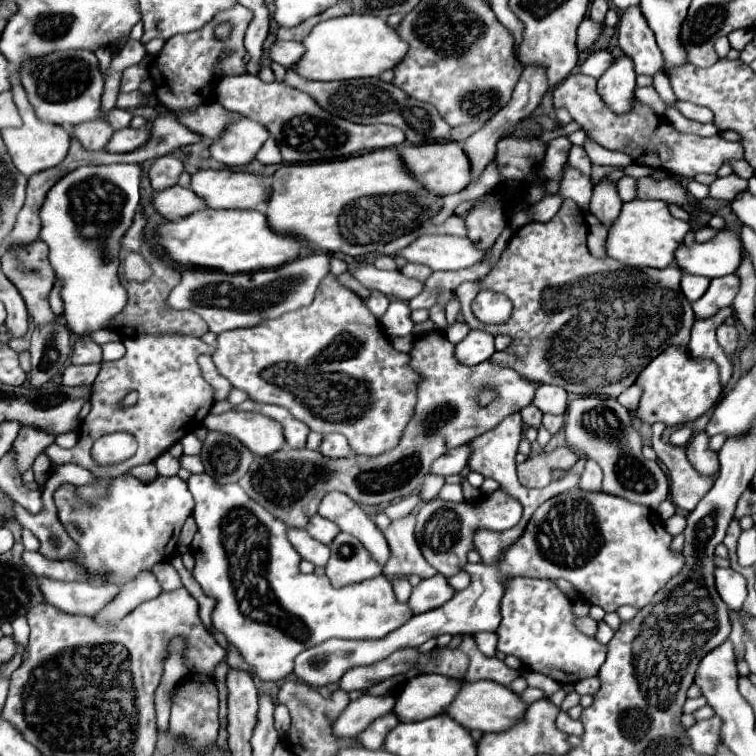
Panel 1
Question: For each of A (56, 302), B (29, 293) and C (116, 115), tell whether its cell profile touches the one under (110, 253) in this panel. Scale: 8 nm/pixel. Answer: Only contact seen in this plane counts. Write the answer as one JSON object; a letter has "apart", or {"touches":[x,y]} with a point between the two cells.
{"A":{"touches":[61,296]},"B":{"touches":[48,257]},"C":"apart"}

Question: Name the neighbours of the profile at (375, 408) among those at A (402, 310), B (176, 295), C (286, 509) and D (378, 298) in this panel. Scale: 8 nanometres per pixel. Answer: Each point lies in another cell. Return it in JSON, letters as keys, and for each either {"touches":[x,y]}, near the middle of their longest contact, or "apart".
{"A":{"touches":[383,328]},"B":{"touches":[279,316]},"C":{"touches":[408,421]},"D":{"touches":[370,310]}}

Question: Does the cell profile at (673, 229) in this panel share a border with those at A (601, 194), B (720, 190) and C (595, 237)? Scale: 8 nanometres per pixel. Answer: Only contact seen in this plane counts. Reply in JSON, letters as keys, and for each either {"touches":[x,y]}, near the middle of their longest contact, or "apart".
{"A":{"touches":[618,216]},"B":"apart","C":{"touches":[605,243]}}

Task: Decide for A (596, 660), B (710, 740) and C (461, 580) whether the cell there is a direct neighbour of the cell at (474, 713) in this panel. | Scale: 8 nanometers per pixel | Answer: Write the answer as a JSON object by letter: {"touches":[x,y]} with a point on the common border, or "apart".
{"A":"apart","B":"apart","C":"apart"}

